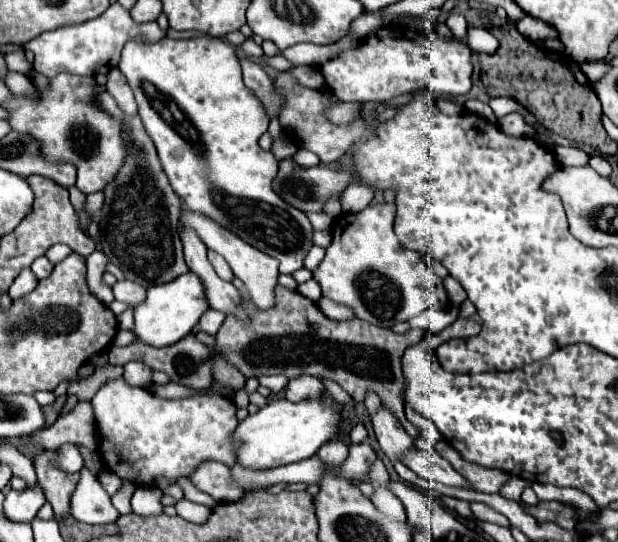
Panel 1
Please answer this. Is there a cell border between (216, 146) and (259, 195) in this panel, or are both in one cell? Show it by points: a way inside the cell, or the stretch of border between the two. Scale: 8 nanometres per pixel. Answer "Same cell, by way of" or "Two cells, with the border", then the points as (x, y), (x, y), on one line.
Same cell, by way of (213, 159)

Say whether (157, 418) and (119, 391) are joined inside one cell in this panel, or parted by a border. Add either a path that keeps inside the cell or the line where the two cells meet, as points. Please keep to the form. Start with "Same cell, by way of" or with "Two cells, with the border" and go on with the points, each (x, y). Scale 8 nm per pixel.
Same cell, by way of (145, 420)

